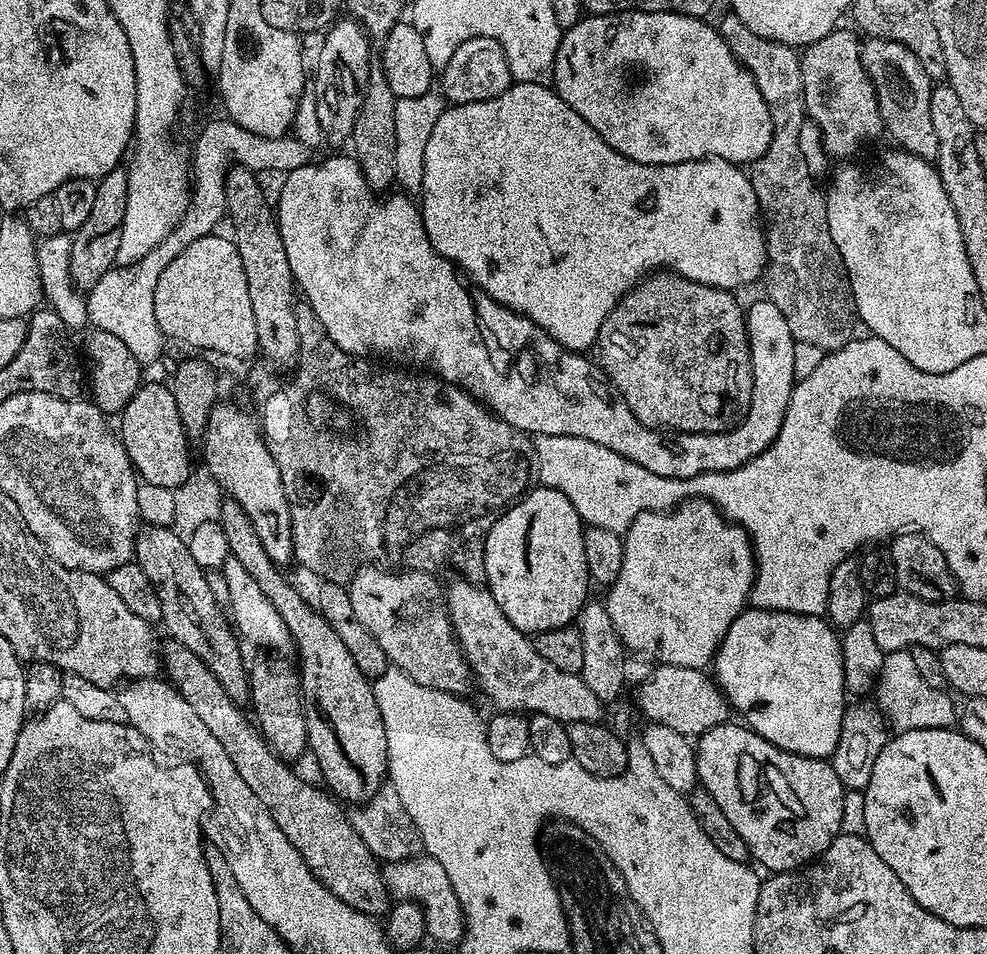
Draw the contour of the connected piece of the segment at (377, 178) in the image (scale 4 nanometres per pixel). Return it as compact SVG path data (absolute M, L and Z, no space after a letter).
M379 62L371 65L368 84L364 88L361 109L358 110L357 121L354 122L350 137L351 151L354 153L358 166L372 187L373 192L384 194L388 187L396 184L395 167L397 155L395 153L394 108L397 100L394 90L390 90L390 82L386 82L384 71Z

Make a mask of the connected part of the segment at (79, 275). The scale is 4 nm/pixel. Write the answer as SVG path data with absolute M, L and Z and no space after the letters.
M123 167L115 168L99 177L96 180L96 193L94 194L94 206L90 210L90 214L86 218L86 222L82 222L82 226L78 226L76 232L71 233L70 246L70 278L73 286L79 290L87 290L93 288L98 282L98 278L102 278L102 274L106 274L116 264L116 255L118 254L118 245L122 239L122 221L126 218L126 198L128 197L128 174Z

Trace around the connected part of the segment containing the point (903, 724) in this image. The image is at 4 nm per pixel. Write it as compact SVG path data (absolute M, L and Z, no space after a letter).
M908 650L885 655L880 676L876 680L874 703L896 732L953 727L958 720L958 704L951 698L953 699L945 689L934 689L919 677Z

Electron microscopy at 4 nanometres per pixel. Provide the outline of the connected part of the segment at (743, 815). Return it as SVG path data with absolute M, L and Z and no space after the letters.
M735 722L719 724L710 730L706 730L695 741L694 747L696 750L699 787L706 789L714 798L714 802L718 802L718 806L721 808L722 814L726 814L730 826L734 826L734 830L738 830L738 835L742 837L742 842L746 842L749 857L753 861L757 860L755 863L761 869L763 869L762 867L769 868L767 871L772 874L795 872L797 868L803 868L813 863L817 858L823 857L824 851L830 846L830 842L834 842L834 838L841 835L840 823L842 822L843 798L846 789L843 782L838 778L838 774L834 774L832 765L827 759L815 756L799 756L793 752L782 750L775 742L762 738L750 727L740 722L737 722L737 724Z

